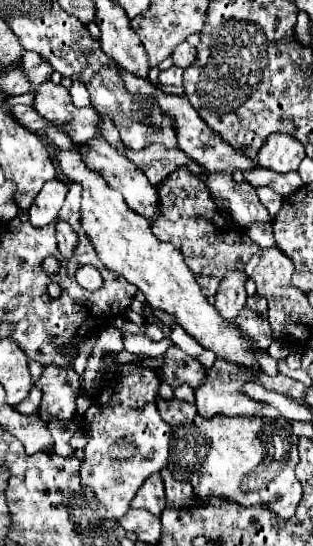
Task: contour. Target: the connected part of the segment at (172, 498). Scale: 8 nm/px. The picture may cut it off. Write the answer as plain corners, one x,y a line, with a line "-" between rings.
163,471
163,481
165,481
165,491
167,491
167,507
183,507
189,503
193,505
193,487
187,481
175,479
171,473

